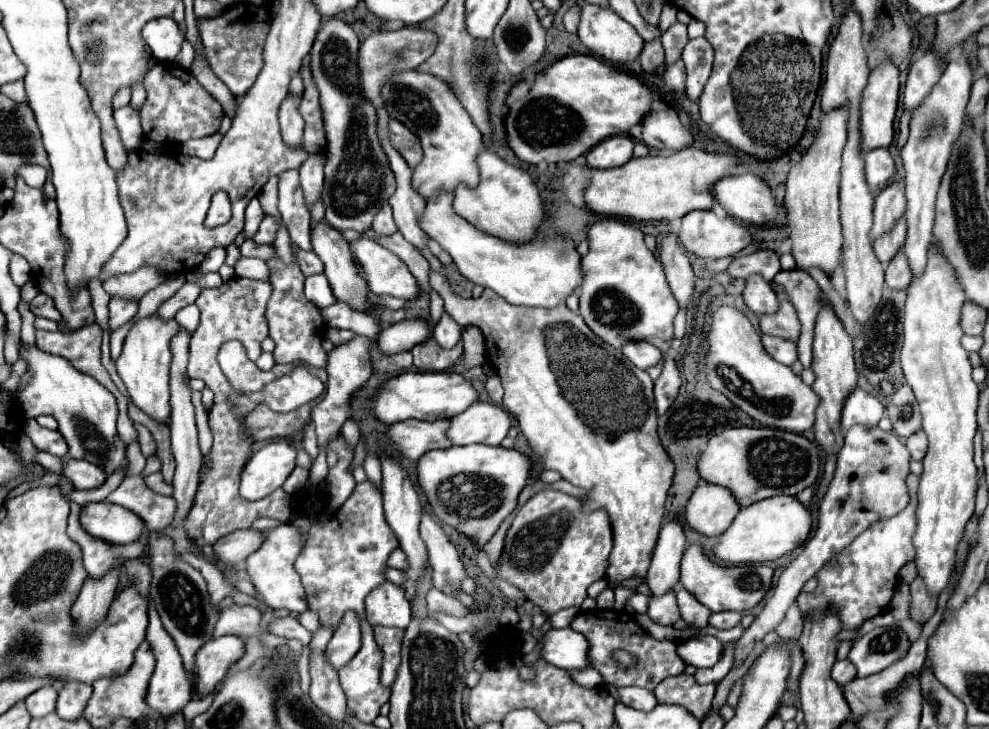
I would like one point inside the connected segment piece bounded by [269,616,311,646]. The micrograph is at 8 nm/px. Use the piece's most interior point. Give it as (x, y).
(289, 628)

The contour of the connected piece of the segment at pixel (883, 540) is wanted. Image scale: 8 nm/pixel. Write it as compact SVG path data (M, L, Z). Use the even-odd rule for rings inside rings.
M909 474L907 478L907 488L911 494L909 506L899 512L893 518L879 520L867 528L867 532L859 534L849 548L839 552L835 560L827 562L819 572L817 572L817 588L809 594L801 592L797 602L803 614L809 610L823 610L829 604L835 608L839 606L839 616L843 622L845 630L859 630L863 622L871 620L873 616L885 612L889 608L889 602L895 594L895 588L899 584L899 570L915 558L915 546L913 546L913 536L917 528L917 490L919 490L919 476Z

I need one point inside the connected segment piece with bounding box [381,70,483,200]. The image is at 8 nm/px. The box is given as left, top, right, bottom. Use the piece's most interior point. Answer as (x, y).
(426, 105)

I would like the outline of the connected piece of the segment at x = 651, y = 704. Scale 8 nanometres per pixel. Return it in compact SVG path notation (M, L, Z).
M633 686L633 688L619 688L619 702L623 702L629 708L647 710L647 712L657 706L655 694L649 692L649 690L637 688L637 686Z

